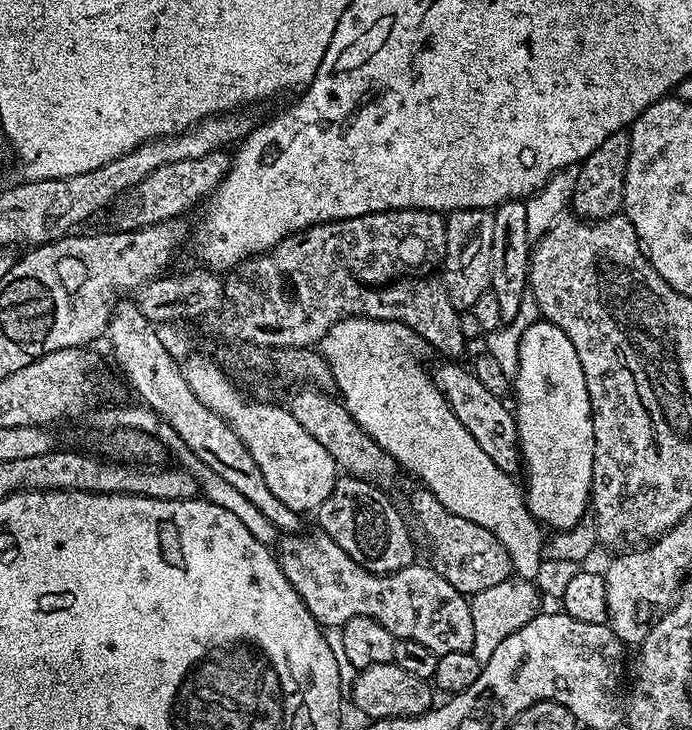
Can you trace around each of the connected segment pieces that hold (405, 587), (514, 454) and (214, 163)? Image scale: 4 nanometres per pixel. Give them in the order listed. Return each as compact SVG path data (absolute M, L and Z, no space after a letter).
M323 530L315 531L309 536L285 535L278 544L278 559L282 574L286 574L290 586L294 586L317 624L325 629L339 628L341 624L350 622L350 618L374 618L374 622L382 622L382 626L386 626L386 630L390 630L390 634L397 640L422 642L422 646L426 646L438 657L473 651L474 618L471 616L469 597L454 590L454 586L450 586L450 582L446 582L446 578L442 578L442 574L438 574L435 568L427 563L413 562L397 572L371 572L354 562L354 558L350 558L350 554L346 554L346 550L335 544Z
M440 362L436 372L431 373L433 382L438 386L438 390L446 398L448 405L454 410L458 422L470 430L474 442L486 450L486 455L490 457L490 462L498 466L498 470L509 474L516 474L522 468L522 455L520 445L516 435L516 417L513 409L508 408L503 399L495 396L478 380L473 369L466 366L463 368L460 362Z
M212 151L202 158L192 158L181 162L166 163L154 173L148 175L142 182L117 201L119 208L114 216L113 224L119 231L132 231L154 225L158 222L177 219L184 214L184 210L192 207L196 202L201 203L211 195L220 185L222 178L231 168L231 157L227 151Z

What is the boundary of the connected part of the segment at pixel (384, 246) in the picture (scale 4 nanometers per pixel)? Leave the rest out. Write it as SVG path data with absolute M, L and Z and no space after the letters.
M421 208L392 209L388 212L371 212L358 218L342 220L342 260L352 266L352 270L368 282L380 282L390 276L397 279L405 277L409 272L406 265L413 264L420 270L441 265L444 261L447 217L441 212Z

